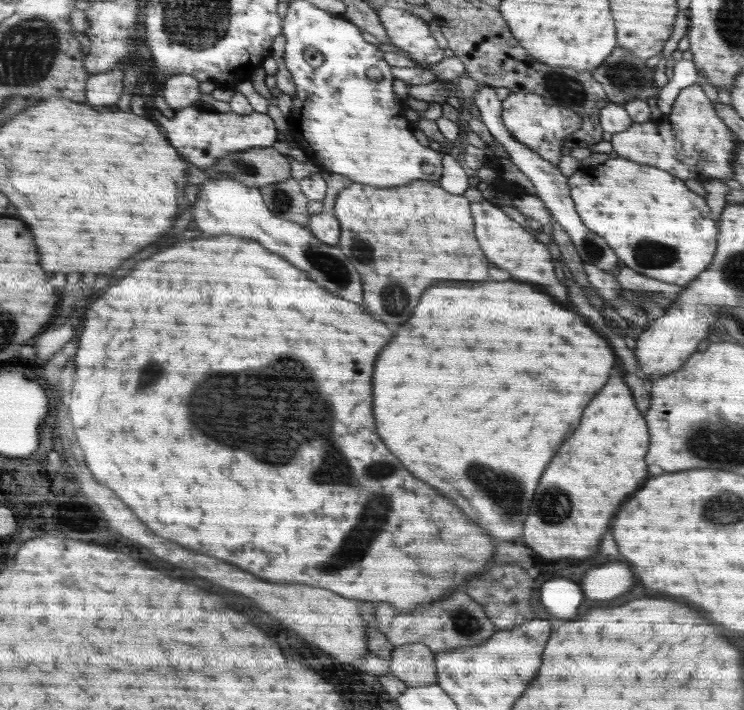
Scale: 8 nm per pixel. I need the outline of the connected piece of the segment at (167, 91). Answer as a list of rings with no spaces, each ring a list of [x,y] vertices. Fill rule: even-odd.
[[[180,74],[164,81],[164,98],[172,110],[195,105],[202,93],[198,88],[198,80],[193,75]]]

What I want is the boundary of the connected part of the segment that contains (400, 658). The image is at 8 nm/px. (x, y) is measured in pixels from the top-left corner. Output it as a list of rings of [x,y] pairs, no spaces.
[[[425,643],[396,646],[389,660],[390,672],[407,687],[437,684],[435,655]]]

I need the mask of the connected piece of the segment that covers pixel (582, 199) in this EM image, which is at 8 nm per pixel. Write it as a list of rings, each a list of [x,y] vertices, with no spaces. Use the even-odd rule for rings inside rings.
[[[617,157],[609,158],[599,164],[600,168],[586,168],[586,172],[579,170],[567,178],[571,187],[571,197],[575,201],[583,223],[592,232],[608,240],[608,246],[620,254],[620,261],[625,266],[662,282],[687,285],[696,276],[704,272],[712,262],[718,250],[718,226],[710,216],[710,208],[704,198],[694,194],[686,188],[686,184],[654,166],[644,166],[644,163],[632,162],[632,159]]]

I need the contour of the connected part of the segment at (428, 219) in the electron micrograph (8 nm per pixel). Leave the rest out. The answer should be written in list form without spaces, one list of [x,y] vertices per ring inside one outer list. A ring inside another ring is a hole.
[[[412,182],[408,186],[400,186],[400,188],[376,188],[376,186],[364,186],[364,184],[352,184],[348,188],[344,188],[336,197],[336,206],[334,206],[334,214],[336,218],[340,218],[340,226],[344,226],[344,238],[340,238],[340,248],[344,250],[344,254],[348,254],[348,258],[352,258],[352,262],[356,262],[356,270],[360,270],[360,274],[364,274],[364,304],[366,310],[372,310],[372,314],[376,314],[382,322],[388,322],[388,326],[392,330],[396,330],[400,324],[404,324],[410,314],[414,312],[414,306],[420,300],[420,294],[430,288],[436,280],[486,280],[488,278],[488,266],[490,262],[486,260],[486,256],[482,254],[478,240],[474,238],[474,222],[470,216],[471,204],[464,195],[454,195],[447,192],[443,187],[432,182]]]

